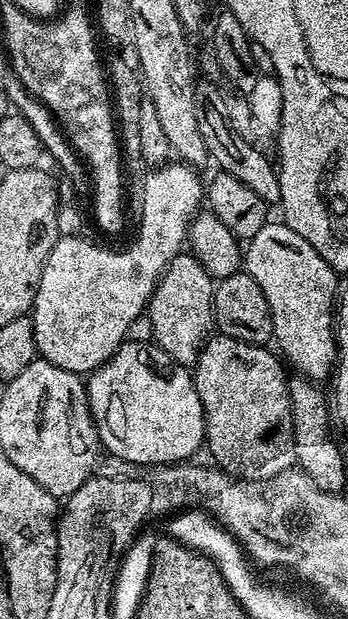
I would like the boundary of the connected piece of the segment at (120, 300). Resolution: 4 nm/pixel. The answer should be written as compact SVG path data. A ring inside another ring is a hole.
M165 163L153 168L143 178L144 202L140 205L140 238L129 249L103 249L92 241L83 241L84 237L79 235L61 236L50 251L30 316L37 354L43 360L54 363L54 367L87 375L98 366L105 365L117 347L129 336L131 324L147 310L148 301L156 289L156 282L164 274L164 268L171 263L173 257L181 252L188 236L189 224L201 208L202 198L206 193L202 177L200 181L199 175L196 174L199 172L193 166L175 164Z

